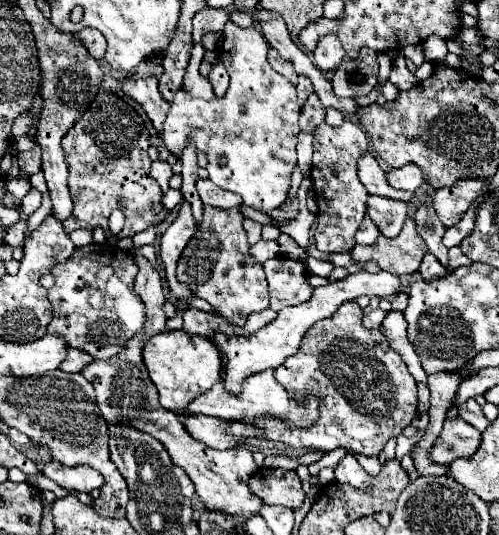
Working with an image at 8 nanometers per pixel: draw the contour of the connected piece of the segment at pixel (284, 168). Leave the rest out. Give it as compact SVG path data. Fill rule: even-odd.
M227 21L223 33L224 40L219 48L220 54L217 55L230 75L228 93L222 99L211 101L195 98L180 89L172 99L170 109L166 113L166 121L168 121L166 137L164 137L164 129L162 129L160 137L162 137L164 145L170 149L170 153L176 157L182 155L182 149L186 147L188 137L190 137L190 143L208 157L208 173L210 173L210 179L218 187L240 195L244 199L244 205L248 205L248 207L254 207L264 213L272 213L286 201L288 191L292 187L290 177L296 167L296 141L298 141L298 133L300 133L300 127L298 127L300 105L296 99L296 87L284 75L280 75L278 71L274 71L268 65L266 53L270 47L268 47L264 35L256 27L242 29L231 21ZM220 155L226 157L226 165L222 169L218 163Z

